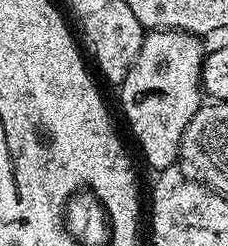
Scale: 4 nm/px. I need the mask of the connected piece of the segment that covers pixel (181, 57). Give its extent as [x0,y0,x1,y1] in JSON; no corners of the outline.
[120,29,204,171]

